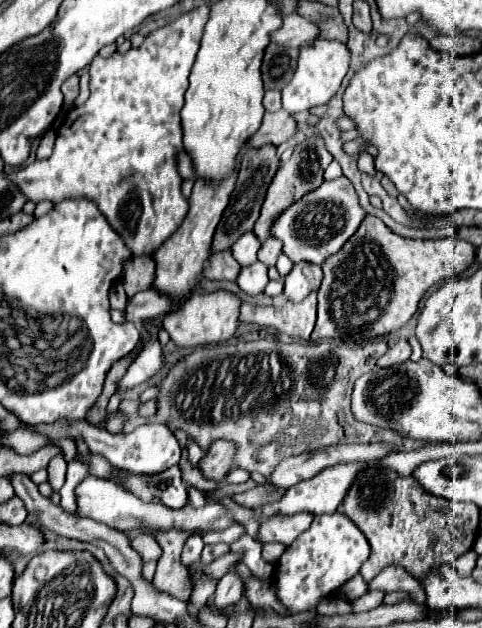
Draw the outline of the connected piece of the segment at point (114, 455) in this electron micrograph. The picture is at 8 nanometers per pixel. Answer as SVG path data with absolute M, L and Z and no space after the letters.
M73 421L73 423L57 423L57 425L37 425L33 427L37 433L43 433L47 437L59 439L59 437L73 437L77 439L79 435L85 439L85 443L89 445L91 453L99 453L103 455L115 469L119 471L127 471L127 473L135 473L135 475L155 475L161 473L173 465L179 463L181 459L181 449L179 443L175 439L175 435L159 423L145 423L141 427L137 427L133 433L129 435L111 435L109 431L103 431L95 425L89 425L87 421Z

